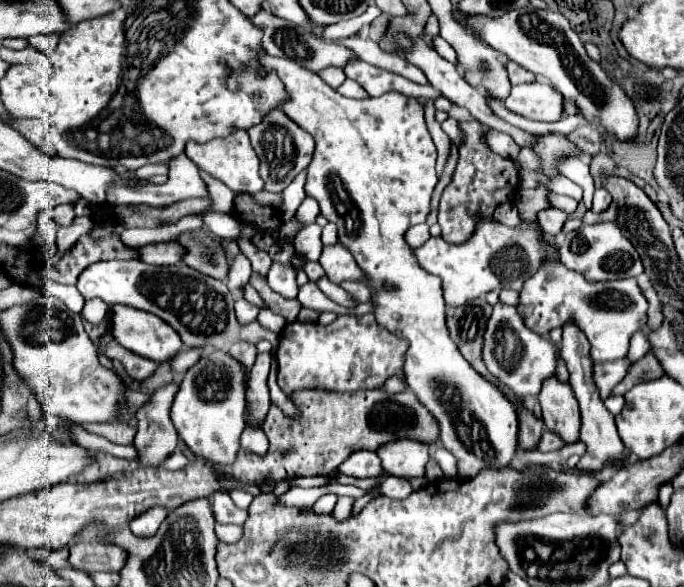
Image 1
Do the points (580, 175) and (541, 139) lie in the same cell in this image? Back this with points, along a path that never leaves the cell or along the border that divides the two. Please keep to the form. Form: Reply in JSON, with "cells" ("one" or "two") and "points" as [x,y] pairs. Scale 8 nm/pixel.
{"cells":"two","points":[[561,175],[559,171],[559,165],[561,161],[565,161],[565,159],[570,159],[573,157],[582,156]]}

